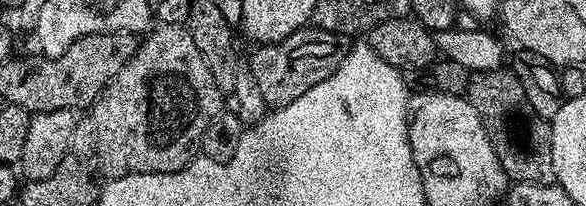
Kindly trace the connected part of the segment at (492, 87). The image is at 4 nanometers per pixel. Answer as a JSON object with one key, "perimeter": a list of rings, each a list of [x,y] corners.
{"perimeter":[[[513,70],[475,71],[470,76],[470,84],[465,98],[476,109],[482,118],[484,129],[488,133],[488,141],[492,149],[496,149],[496,157],[500,157],[500,165],[504,169],[507,180],[514,183],[554,183],[554,170],[550,149],[552,139],[540,128],[530,131],[528,124],[522,120],[524,112],[524,85],[514,76]]]}

